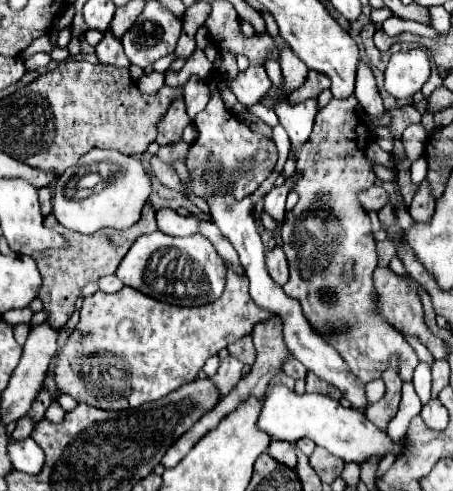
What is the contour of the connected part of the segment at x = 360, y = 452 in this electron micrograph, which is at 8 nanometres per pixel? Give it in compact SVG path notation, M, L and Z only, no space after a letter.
M275 385L269 389L265 401L263 401L263 411L259 417L259 427L267 431L273 439L283 439L283 441L299 441L303 437L315 441L315 445L327 449L331 455L339 457L345 463L357 463L363 465L365 461L379 457L383 459L385 455L393 453L395 457L403 455L409 447L407 437L401 441L393 441L387 431L381 431L375 427L365 413L343 407L339 401L327 397L327 395L317 395L317 393L305 393L297 395L295 391L289 391L283 385Z

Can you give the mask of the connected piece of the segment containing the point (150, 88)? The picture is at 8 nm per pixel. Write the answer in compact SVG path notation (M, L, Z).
M151 71L149 75L141 77L141 79L137 81L137 85L139 85L139 89L141 89L143 93L155 93L155 91L159 91L165 83L157 83L157 71Z

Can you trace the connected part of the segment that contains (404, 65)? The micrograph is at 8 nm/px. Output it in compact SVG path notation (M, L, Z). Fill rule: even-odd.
M423 49L395 53L385 69L385 89L399 101L409 101L429 79L429 57Z

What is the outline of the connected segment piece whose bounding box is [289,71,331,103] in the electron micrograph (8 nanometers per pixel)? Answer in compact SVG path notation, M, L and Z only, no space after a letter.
M309 71L305 83L295 91L291 91L289 103L303 103L307 99L317 97L323 89L329 89L329 87L331 87L331 81L327 79L327 75L319 75L319 71Z

